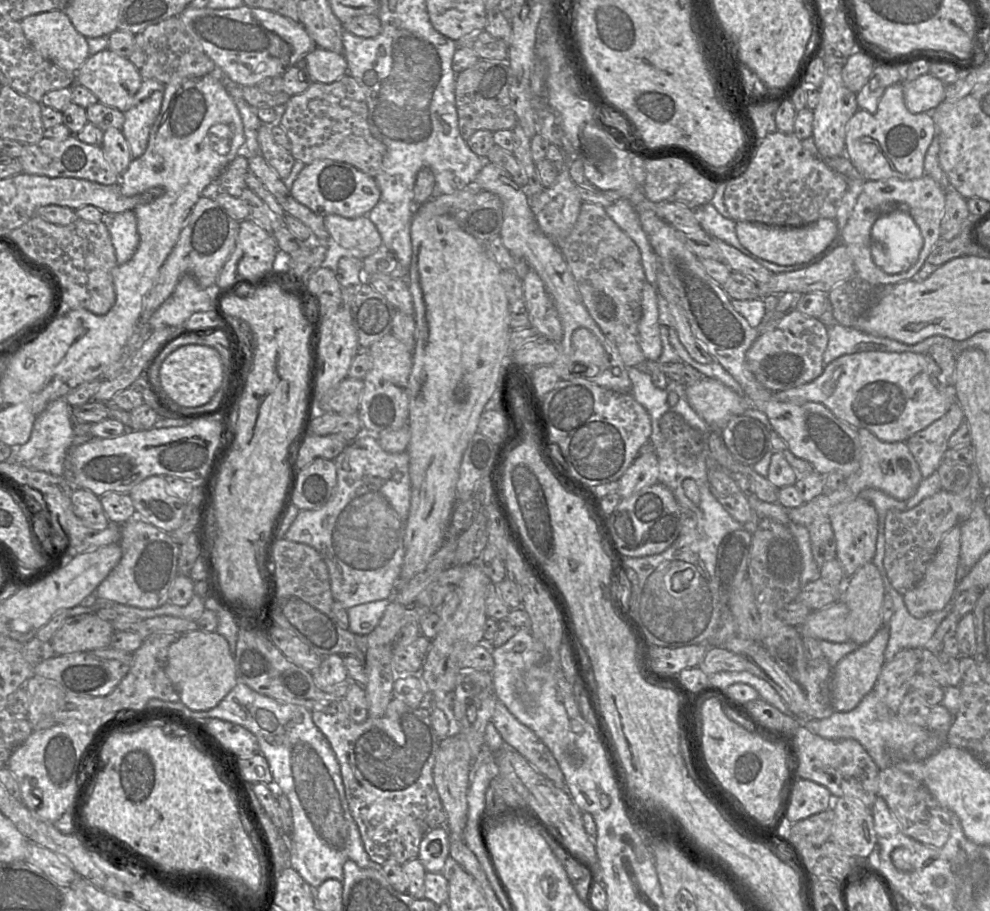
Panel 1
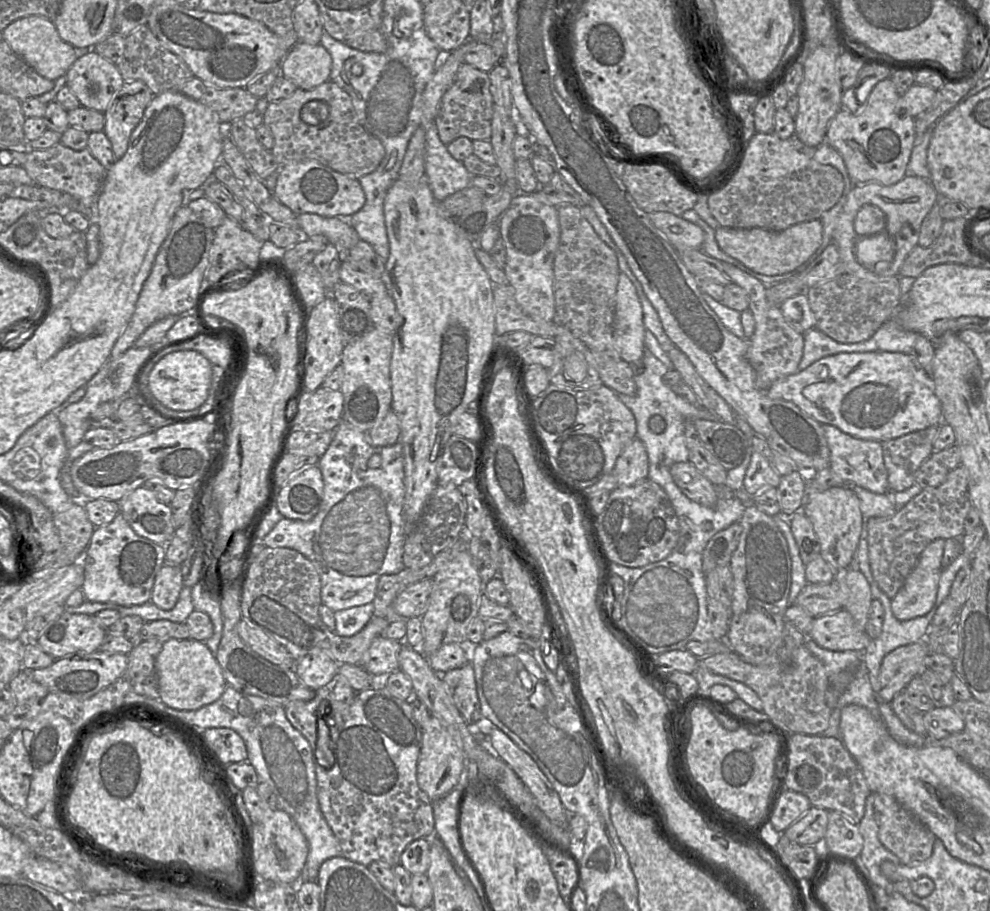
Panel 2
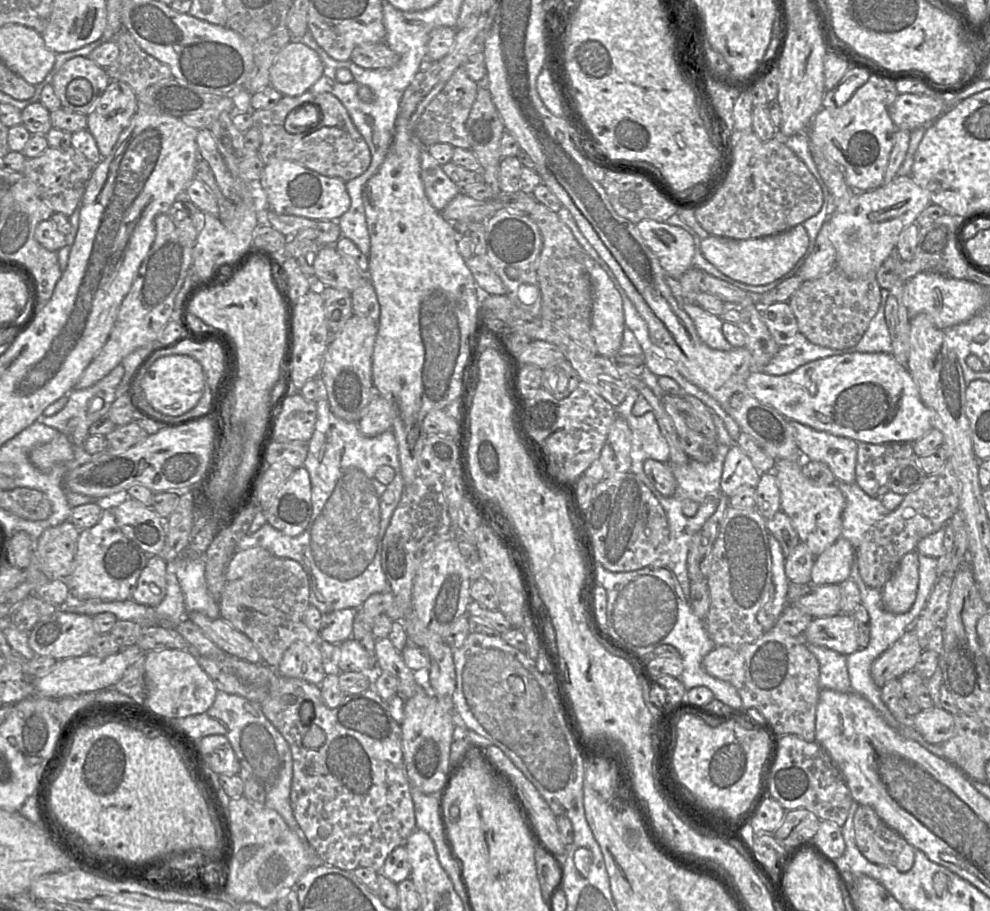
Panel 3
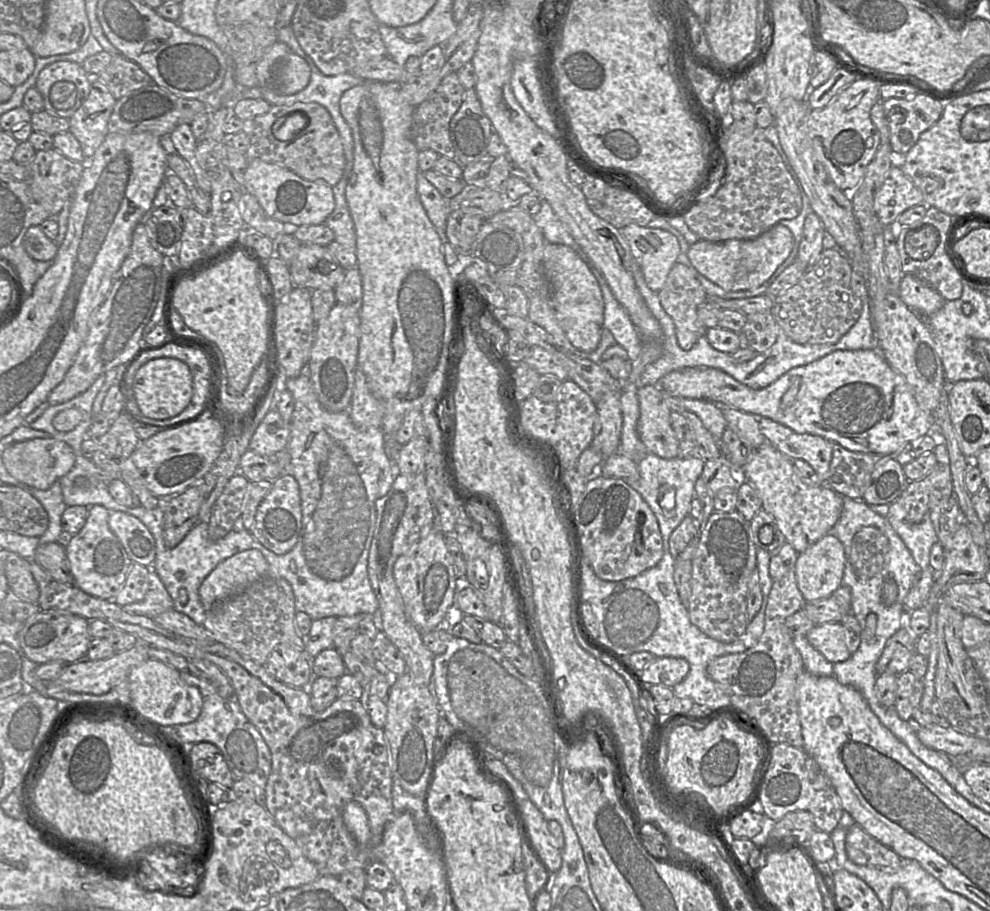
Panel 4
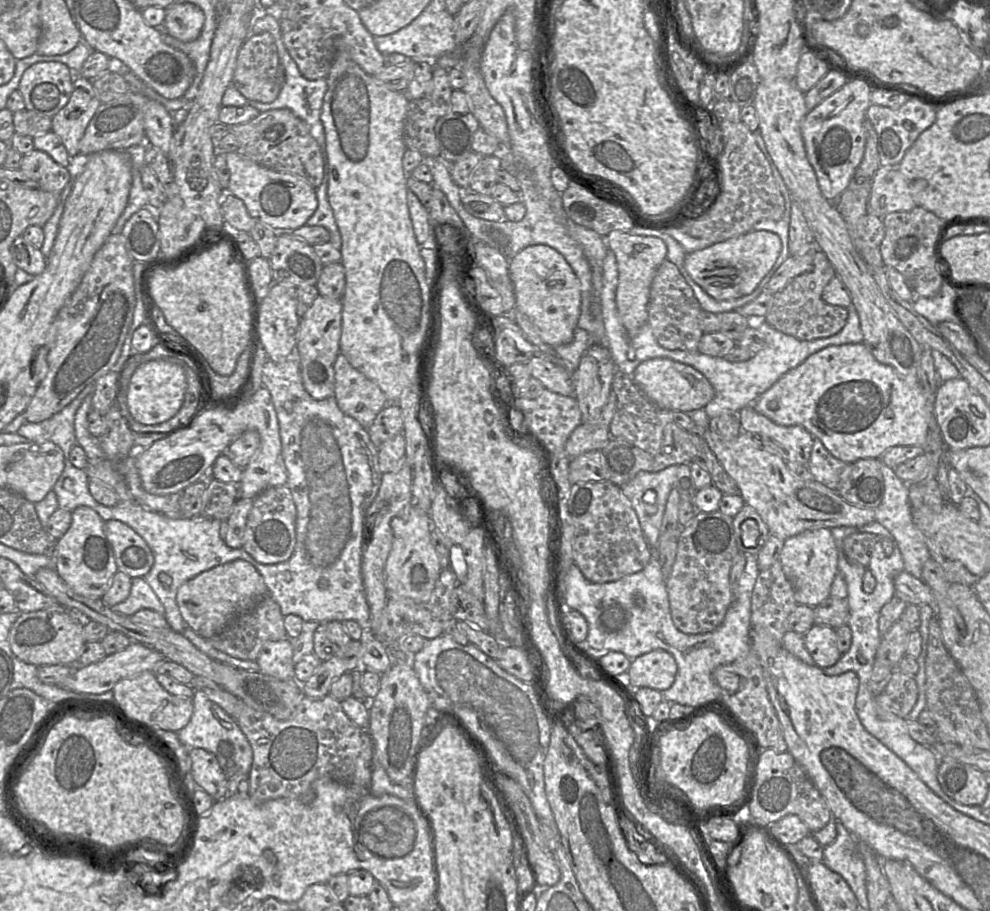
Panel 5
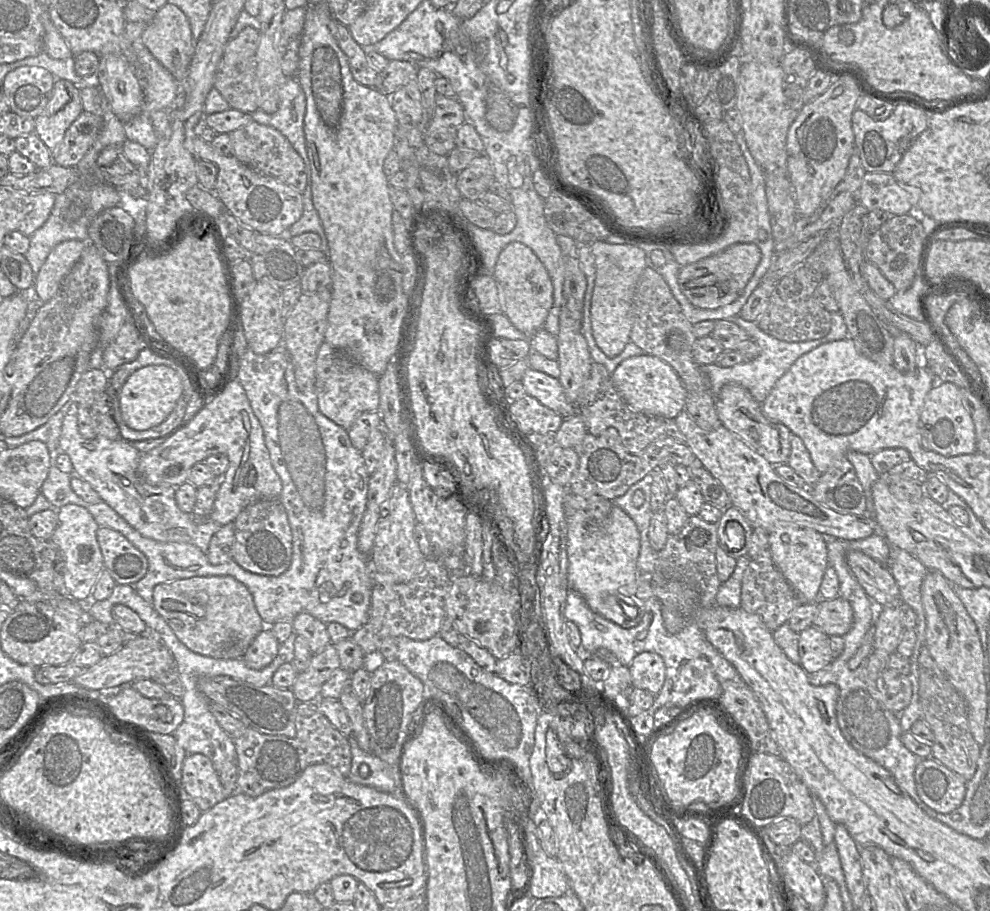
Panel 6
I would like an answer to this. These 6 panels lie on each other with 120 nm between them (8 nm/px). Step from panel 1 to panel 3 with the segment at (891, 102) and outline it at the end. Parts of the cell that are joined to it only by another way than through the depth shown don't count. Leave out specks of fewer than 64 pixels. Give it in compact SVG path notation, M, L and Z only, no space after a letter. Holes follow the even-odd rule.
M871 76L843 106L821 108L810 124L808 138L812 145L817 146L840 169L849 187L868 191L883 185L884 174L893 146L893 135L897 130L899 129L893 123L886 105L885 81Z

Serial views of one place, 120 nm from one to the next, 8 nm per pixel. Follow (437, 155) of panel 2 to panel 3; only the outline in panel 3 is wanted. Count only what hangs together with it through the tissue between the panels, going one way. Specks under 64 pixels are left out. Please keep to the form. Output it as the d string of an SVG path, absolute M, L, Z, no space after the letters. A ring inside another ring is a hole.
M422 146L420 154L420 175L425 194L431 205L439 212L456 197L461 189L445 174L442 166Z

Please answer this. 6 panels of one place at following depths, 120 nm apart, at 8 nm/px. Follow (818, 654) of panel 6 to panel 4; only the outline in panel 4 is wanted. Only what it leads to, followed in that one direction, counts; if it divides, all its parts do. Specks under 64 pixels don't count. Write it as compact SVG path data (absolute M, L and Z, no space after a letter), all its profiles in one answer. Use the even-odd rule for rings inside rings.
M841 622L815 625L805 636L833 664L843 662L851 656L846 642L846 630Z

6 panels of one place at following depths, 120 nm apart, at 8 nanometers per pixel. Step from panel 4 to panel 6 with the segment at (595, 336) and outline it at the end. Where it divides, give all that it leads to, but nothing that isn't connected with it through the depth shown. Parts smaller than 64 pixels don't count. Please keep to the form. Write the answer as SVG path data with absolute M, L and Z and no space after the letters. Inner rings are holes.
M512 242L499 254L492 272L502 289L502 313L527 338L544 329L553 307L553 284L549 273L536 254L525 244Z

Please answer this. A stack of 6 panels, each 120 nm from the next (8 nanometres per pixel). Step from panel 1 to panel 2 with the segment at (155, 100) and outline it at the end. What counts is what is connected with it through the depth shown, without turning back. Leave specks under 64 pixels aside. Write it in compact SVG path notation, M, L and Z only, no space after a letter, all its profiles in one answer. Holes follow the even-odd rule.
M125 81L111 100L104 112L103 132L111 142L116 159L126 153L131 133L154 96L144 82Z

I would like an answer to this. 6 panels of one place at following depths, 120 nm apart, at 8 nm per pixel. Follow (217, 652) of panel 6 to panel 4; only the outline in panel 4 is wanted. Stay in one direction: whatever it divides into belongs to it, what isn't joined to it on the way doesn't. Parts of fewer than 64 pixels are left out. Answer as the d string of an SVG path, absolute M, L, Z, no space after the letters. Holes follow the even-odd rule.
M255 549L245 550L221 561L203 580L198 595L208 612L216 602L221 602L243 592L254 582L269 575L269 564L263 554Z

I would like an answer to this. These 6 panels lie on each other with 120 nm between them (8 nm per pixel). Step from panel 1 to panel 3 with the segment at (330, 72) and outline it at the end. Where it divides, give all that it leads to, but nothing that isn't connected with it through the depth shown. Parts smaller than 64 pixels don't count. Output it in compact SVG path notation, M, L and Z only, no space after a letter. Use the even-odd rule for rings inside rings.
M291 41L276 56L269 85L283 96L300 96L322 76L323 63L316 51Z

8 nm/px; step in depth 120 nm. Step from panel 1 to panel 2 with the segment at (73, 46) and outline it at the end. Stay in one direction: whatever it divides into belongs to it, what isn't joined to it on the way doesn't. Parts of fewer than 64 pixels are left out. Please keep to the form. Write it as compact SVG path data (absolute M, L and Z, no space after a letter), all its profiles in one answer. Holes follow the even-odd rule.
M32 15L11 22L2 31L4 40L36 72L49 80L65 76L68 69L78 58L76 49L63 41L52 20L43 16Z

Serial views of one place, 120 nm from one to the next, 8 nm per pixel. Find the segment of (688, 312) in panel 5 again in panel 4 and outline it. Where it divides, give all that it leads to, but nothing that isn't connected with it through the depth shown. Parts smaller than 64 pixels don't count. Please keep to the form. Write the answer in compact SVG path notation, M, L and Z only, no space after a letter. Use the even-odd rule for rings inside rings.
M676 263L662 289L658 292L661 306L675 323L676 338L680 348L691 349L698 340L705 336L707 329L698 317L698 309L706 302L706 291L692 274L690 268L684 264Z

